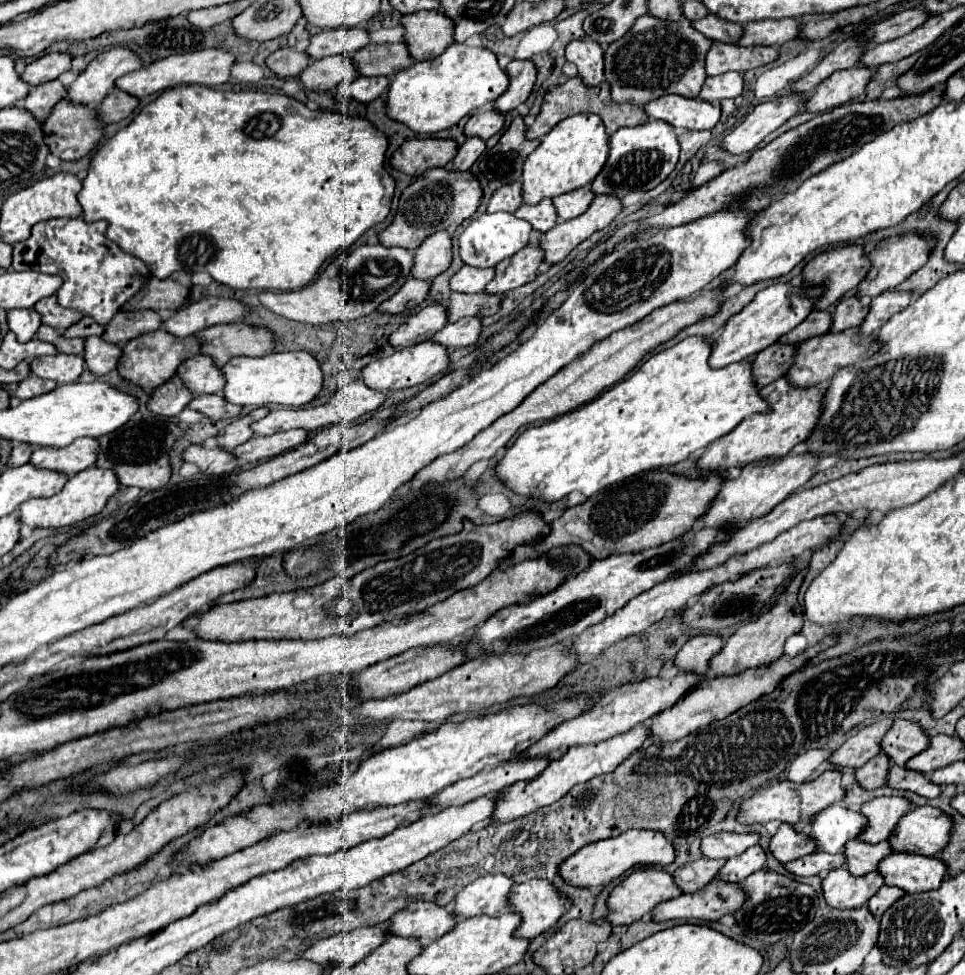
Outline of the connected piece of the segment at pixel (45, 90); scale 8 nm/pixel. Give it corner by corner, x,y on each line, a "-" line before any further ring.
60,80
54,82
46,82
42,86
36,86
30,90
30,96
26,98
26,102
20,102
20,106
24,106
28,112
34,114
36,120
44,122
52,108
66,96
66,86

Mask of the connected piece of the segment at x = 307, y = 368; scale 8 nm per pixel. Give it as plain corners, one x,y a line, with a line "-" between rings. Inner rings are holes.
272,352
262,358
238,356
222,368
226,376
224,398
240,406
268,406
280,404
288,408
300,408
312,402
322,390
320,362
308,352

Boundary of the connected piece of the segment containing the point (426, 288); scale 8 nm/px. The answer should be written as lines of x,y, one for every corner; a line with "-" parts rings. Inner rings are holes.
410,278
406,280
406,284
390,298
386,300
386,304
382,304
382,312
390,312
390,314
398,314
410,308
420,306
430,294
430,282
428,280
418,280
418,278

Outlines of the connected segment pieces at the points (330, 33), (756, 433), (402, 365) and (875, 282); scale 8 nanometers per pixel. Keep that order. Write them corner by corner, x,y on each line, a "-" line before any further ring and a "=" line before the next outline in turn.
336,28
336,30
322,30
320,34
310,38
310,46
306,52
314,58
326,58
334,54
352,56
360,48
370,44
370,34
364,28
=
780,378
780,380
764,386
760,390
760,396
766,400
766,404
772,410
746,416
732,432
710,442
704,448
702,456
696,460
696,466
700,470
714,472
714,470
728,470
730,466
742,468
746,464
760,462
764,458
780,458
780,456
788,454
796,444
806,440
806,436
810,436
810,432
816,424
818,412
822,410
822,406
820,406
822,392
816,386
796,388
796,386
790,386
784,378
=
426,340
426,342
414,344
410,348
402,348
388,358
380,358
376,362
370,362
362,370
362,380
364,380
364,384
368,384
372,388
388,392
388,390
400,390
400,388
408,388
408,386
414,386
414,384
428,382
430,378
442,374
448,366
450,366
448,348
444,344
434,342
434,340
=
906,234
906,236
894,236
888,240
882,240
872,252
866,254
866,258
870,258
870,270
866,274
866,278
858,284
858,296
878,296
890,288
896,288
898,284
902,284
912,272
916,272
918,268
922,268
922,264
926,264
926,256
930,254
930,240
926,240
924,236
916,236
916,234

